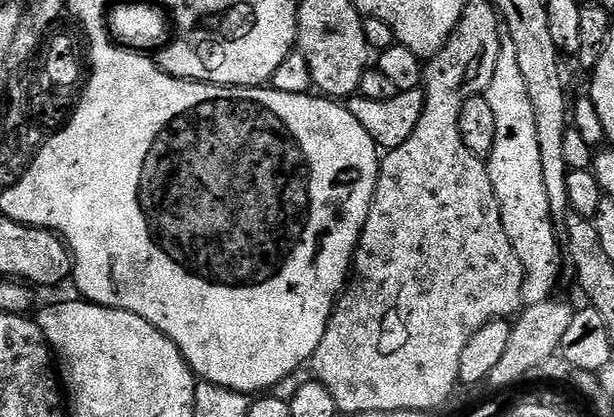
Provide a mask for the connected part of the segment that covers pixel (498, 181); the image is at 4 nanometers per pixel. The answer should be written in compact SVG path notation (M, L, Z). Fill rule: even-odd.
M507 32L500 35L498 68L490 79L486 91L494 120L498 127L494 132L494 148L486 159L490 184L494 184L496 199L502 212L502 224L518 260L524 269L524 300L527 305L542 304L553 297L556 281L560 278L562 242L556 239L557 227L552 221L550 200L546 200L546 180L542 180L542 156L538 156L538 128L534 128L534 108L530 108L530 96L526 93L526 79L518 68L518 56L514 53L514 40Z

